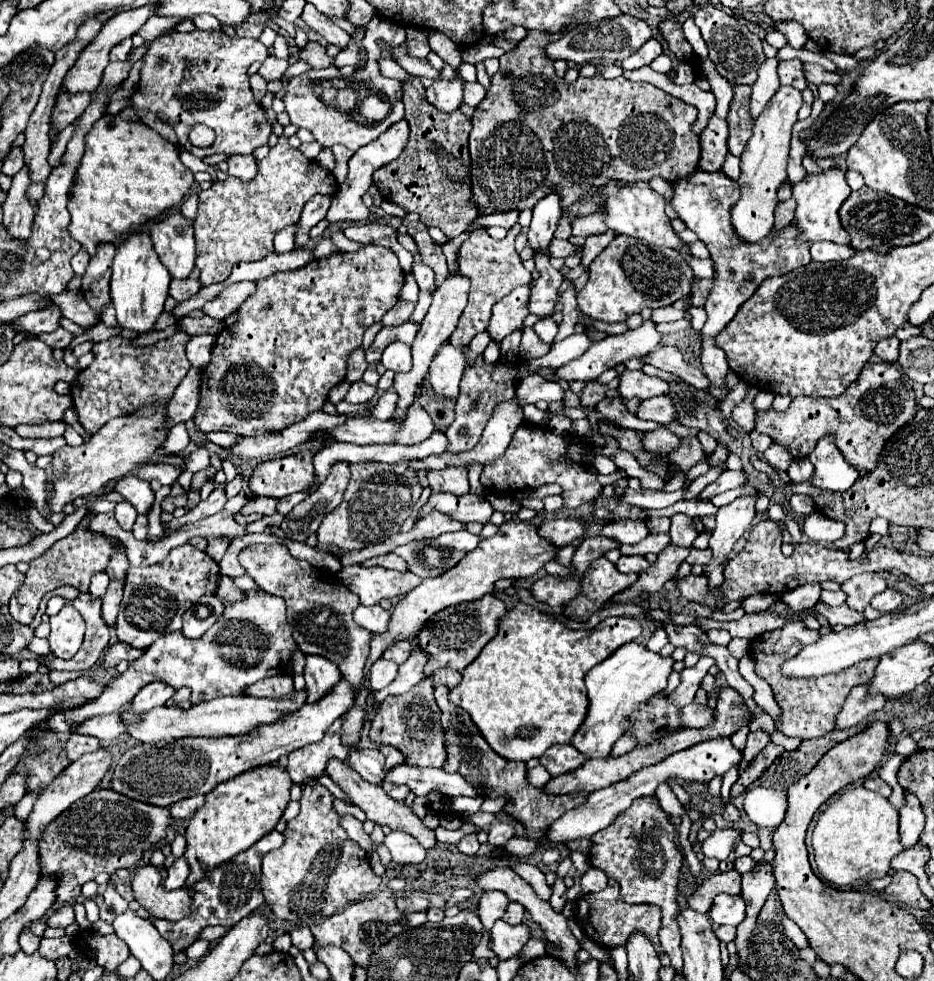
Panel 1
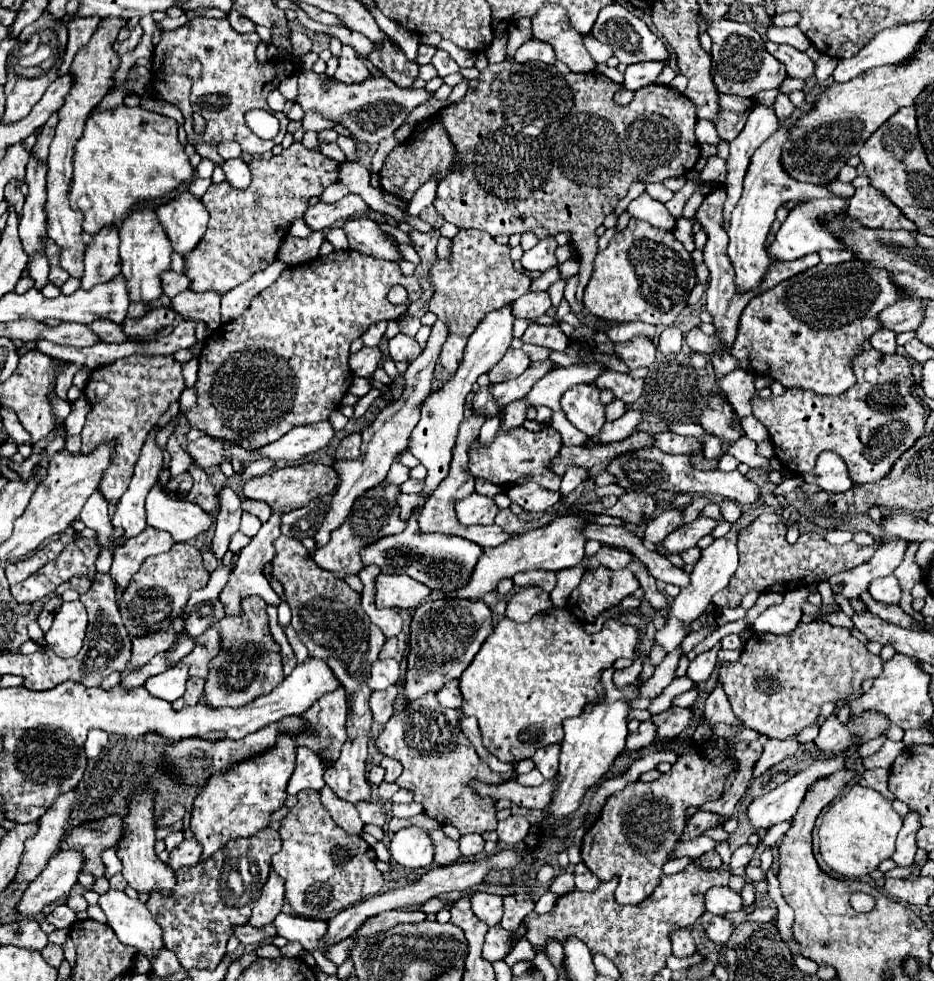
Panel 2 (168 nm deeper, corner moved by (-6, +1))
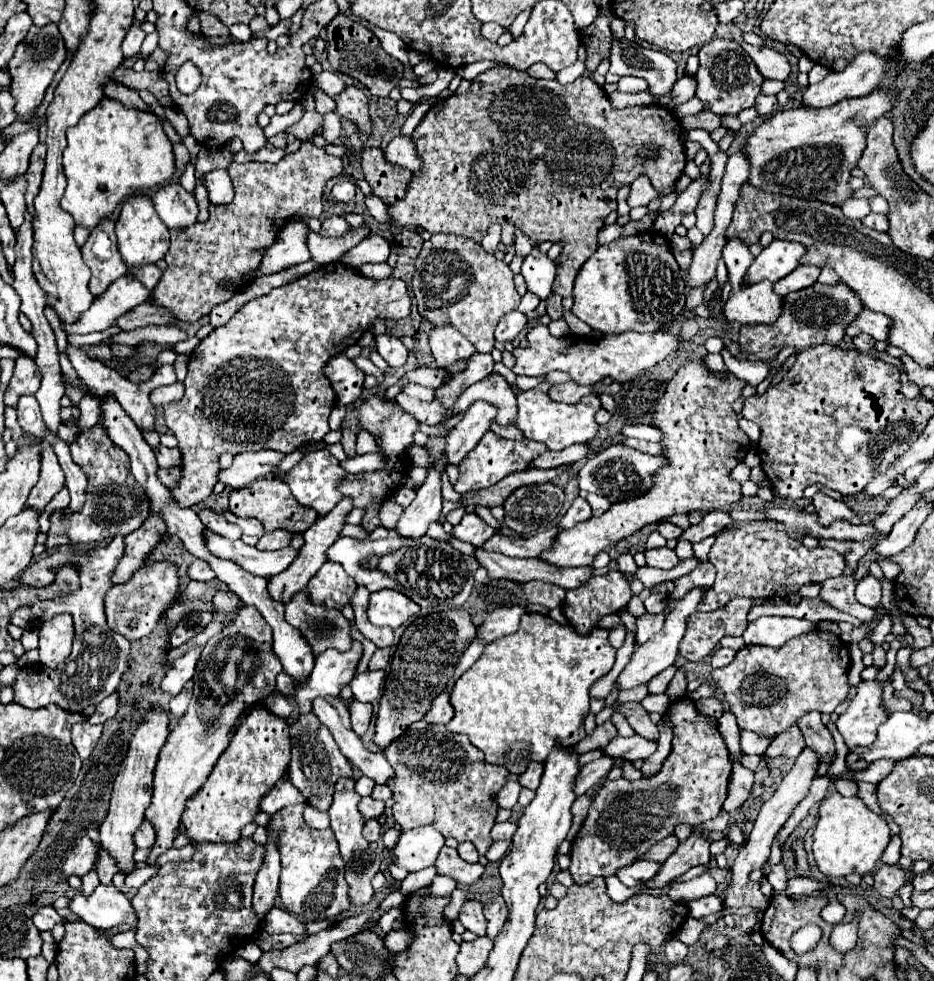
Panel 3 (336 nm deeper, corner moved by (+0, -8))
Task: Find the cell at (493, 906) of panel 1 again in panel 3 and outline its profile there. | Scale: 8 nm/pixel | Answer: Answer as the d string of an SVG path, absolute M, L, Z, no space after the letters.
M464 901L464 905L462 905L462 911L460 911L460 923L468 929L468 931L472 931L472 933L476 933L476 935L486 935L486 927L488 927L488 919L484 917L484 911L482 911L482 903L480 901Z

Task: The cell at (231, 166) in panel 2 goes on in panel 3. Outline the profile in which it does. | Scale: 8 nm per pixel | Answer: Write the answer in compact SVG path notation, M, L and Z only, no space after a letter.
M216 169L206 175L206 189L210 191L210 203L228 205L234 199L234 187L226 169Z

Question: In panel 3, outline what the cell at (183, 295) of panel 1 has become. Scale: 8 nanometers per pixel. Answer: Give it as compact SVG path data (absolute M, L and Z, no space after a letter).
M148 265L148 267L144 267L142 271L140 271L140 269L136 271L136 279L138 279L144 287L148 287L150 291L156 289L156 283L160 281L160 275L162 275L162 271L160 271L156 265Z

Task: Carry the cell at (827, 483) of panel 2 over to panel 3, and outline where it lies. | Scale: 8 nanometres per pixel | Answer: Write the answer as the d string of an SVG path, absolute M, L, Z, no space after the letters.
M818 491L814 495L812 503L816 507L816 513L818 513L822 525L830 525L836 519L848 519L850 523L860 523L860 517L856 513L852 513L846 503L840 503L822 491Z

